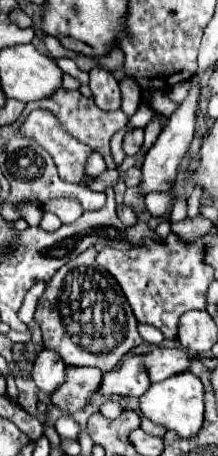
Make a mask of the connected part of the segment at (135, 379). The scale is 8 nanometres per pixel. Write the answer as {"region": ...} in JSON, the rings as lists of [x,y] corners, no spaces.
{"region":[[[145,355],[127,357],[117,371],[109,371],[103,375],[99,393],[103,395],[127,395],[127,397],[141,397],[149,387],[147,369],[143,369]]]}

